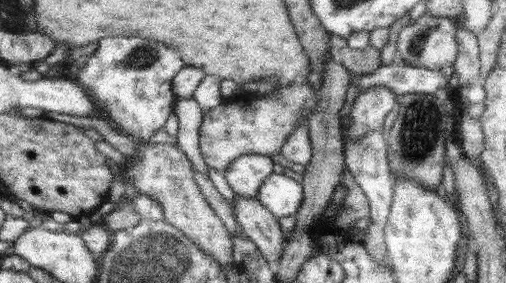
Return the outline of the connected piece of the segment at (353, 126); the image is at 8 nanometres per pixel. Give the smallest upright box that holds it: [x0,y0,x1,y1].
[342,86,396,140]

